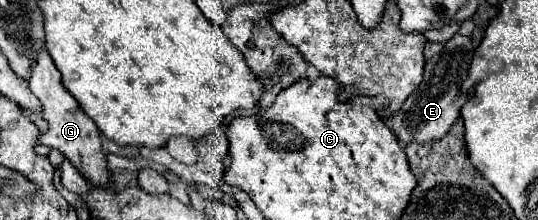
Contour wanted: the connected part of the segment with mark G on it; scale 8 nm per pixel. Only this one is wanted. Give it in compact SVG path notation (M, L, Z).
M42 51L34 59L32 77L30 77L30 91L38 97L38 101L42 105L42 117L48 123L48 133L40 134L38 142L42 145L58 149L76 167L76 171L82 177L86 177L94 187L110 189L112 171L108 169L108 163L106 163L106 153L102 149L100 131L98 131L96 123L90 117L86 117L86 113L82 113L78 109L78 101L70 93L64 91L60 73L58 73L54 61L50 59L48 51Z

